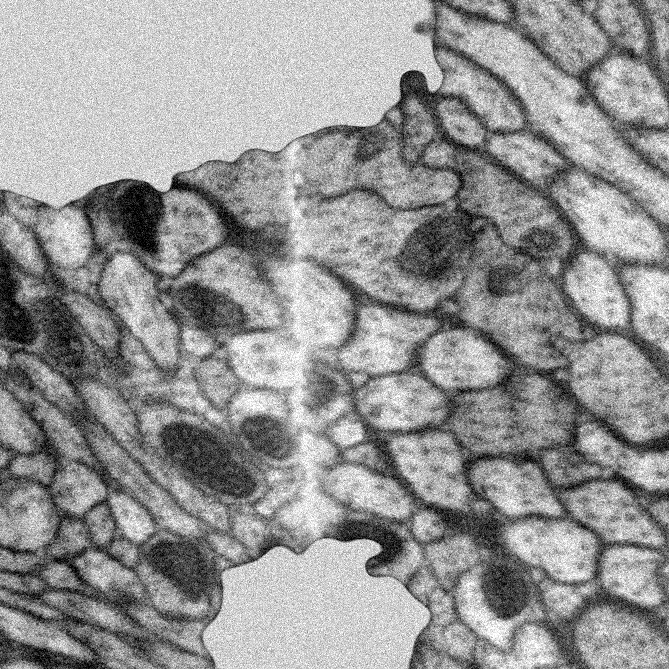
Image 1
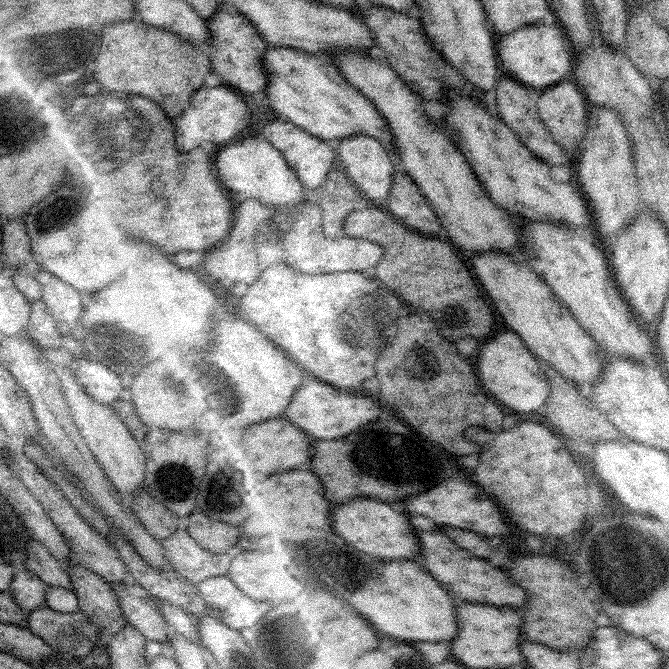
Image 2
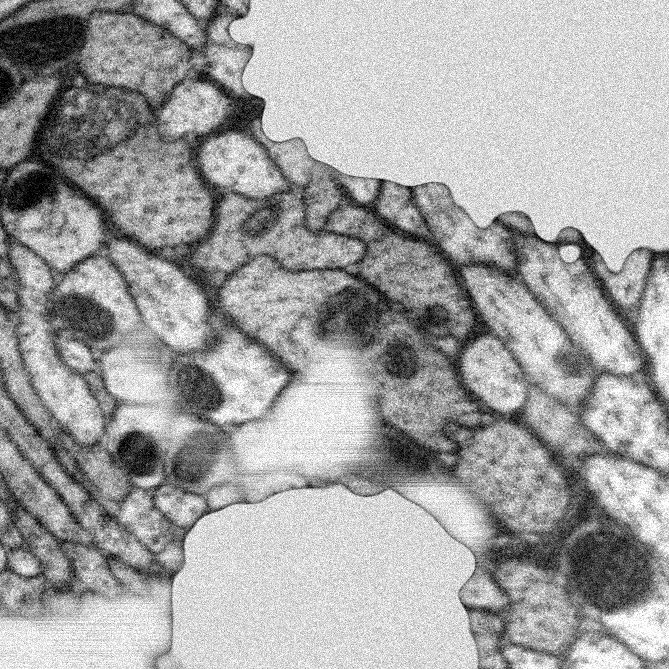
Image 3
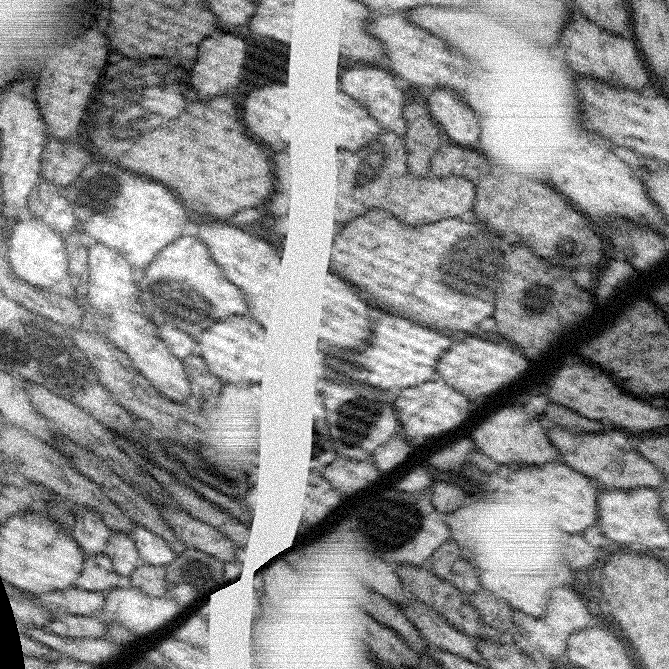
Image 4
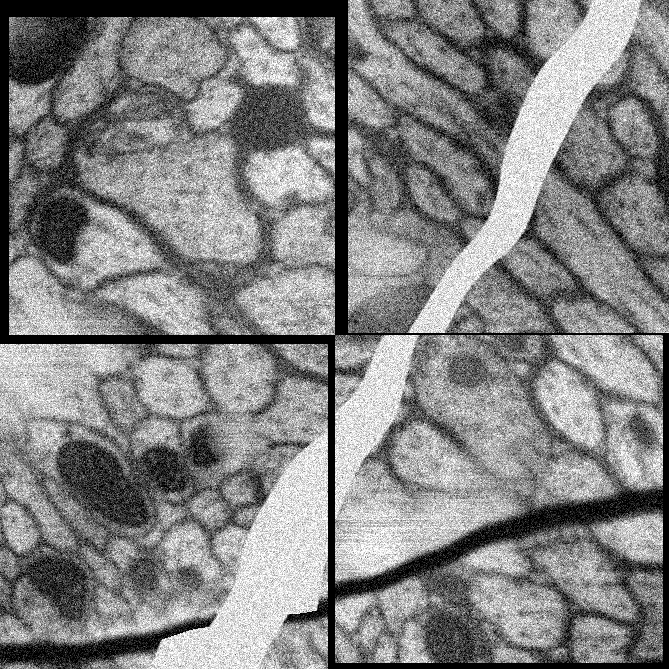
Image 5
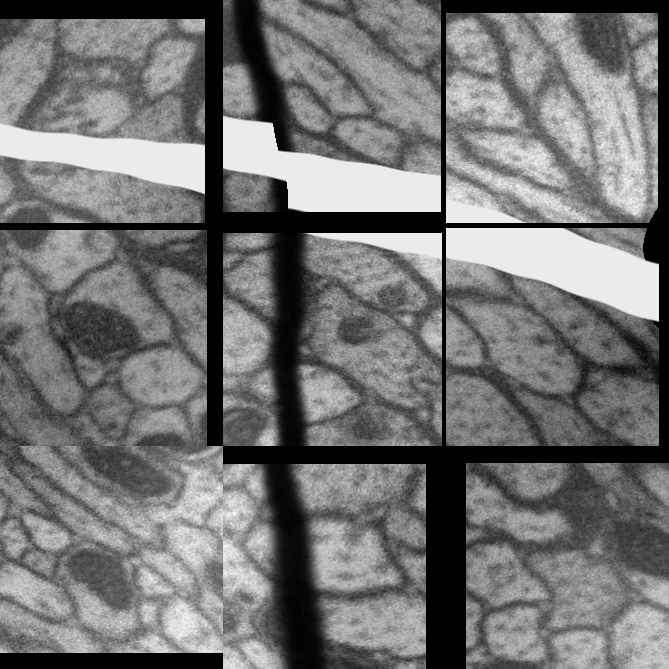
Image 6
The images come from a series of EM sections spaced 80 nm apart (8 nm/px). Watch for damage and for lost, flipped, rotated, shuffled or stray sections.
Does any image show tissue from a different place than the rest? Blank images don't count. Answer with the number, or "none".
none

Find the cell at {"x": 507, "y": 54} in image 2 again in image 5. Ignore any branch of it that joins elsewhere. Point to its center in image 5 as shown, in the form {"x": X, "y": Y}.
{"x": 557, "y": 34}

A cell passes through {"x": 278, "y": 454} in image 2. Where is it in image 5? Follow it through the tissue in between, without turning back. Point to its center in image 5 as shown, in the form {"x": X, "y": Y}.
{"x": 368, "y": 493}

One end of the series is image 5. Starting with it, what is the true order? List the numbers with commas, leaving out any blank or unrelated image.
5, 1, 6, 4, 3, 2

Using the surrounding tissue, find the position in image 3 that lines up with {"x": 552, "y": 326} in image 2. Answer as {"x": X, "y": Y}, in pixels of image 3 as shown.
{"x": 529, "y": 328}

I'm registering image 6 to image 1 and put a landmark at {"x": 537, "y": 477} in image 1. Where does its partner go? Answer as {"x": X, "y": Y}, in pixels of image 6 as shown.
{"x": 385, "y": 545}

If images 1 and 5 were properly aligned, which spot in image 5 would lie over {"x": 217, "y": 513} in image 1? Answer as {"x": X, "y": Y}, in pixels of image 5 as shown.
{"x": 101, "y": 541}

